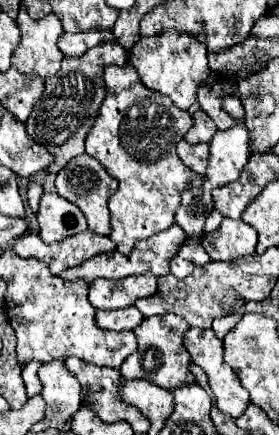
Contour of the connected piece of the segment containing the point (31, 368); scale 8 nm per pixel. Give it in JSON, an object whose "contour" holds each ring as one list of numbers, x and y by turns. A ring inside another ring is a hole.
{"contour":[[37,361,27,362,27,366,23,366,22,378,25,383,25,388,27,388,27,396,29,396,29,398,33,398,33,396,41,392,42,386,37,376,40,366,41,363]]}

